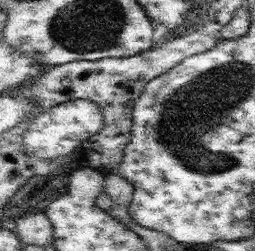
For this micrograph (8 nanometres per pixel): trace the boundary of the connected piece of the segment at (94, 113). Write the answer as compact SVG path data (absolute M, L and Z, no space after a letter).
M90 99L74 100L53 107L42 112L42 115L32 122L29 132L25 135L26 153L42 159L61 159L74 155L84 141L103 130L103 118L101 106Z

